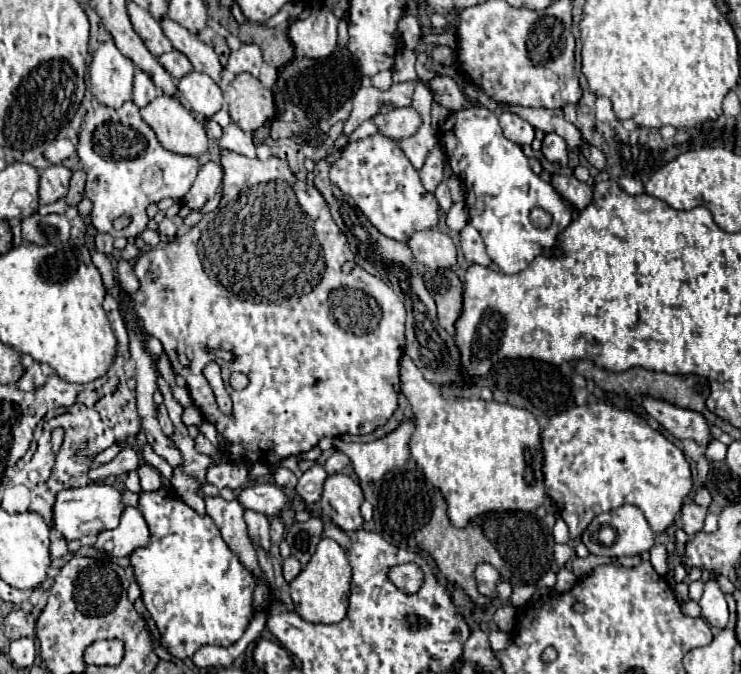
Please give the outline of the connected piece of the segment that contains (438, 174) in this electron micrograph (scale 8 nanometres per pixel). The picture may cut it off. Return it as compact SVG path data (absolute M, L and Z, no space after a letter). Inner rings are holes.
M436 145L434 153L430 153L430 157L426 157L424 167L420 169L420 179L426 187L426 191L434 193L434 189L444 179L442 173L444 173L444 149L442 149L442 145Z

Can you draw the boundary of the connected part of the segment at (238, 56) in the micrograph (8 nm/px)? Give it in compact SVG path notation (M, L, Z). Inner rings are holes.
M242 43L242 47L238 51L232 51L230 53L230 59L228 59L228 69L232 73L250 73L254 77L258 77L258 71L262 67L262 51L258 45L246 45Z

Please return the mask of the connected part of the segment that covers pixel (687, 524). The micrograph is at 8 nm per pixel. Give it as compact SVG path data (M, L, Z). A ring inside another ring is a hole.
M686 501L680 509L680 523L688 535L694 535L702 529L704 517L706 517L706 507L696 505L694 501Z

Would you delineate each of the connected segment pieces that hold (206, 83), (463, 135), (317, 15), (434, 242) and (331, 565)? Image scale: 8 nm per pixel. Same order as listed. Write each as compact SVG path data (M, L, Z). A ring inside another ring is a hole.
M192 71L178 83L180 97L200 115L212 117L222 107L222 89L206 73Z
M468 107L450 113L440 125L440 143L446 149L454 175L458 175L466 187L470 225L480 231L486 251L500 271L520 273L538 253L554 255L558 233L572 221L570 207L566 207L550 183L542 181L540 175L530 169L522 147L504 137L494 111ZM534 207L542 207L552 215L548 229L536 229L530 223L530 211Z
M322 7L306 19L296 19L288 29L288 37L294 43L296 53L310 59L324 59L336 51L336 25L338 19L334 13L328 7Z
M436 229L416 231L408 239L408 247L412 249L418 263L430 269L452 267L456 263L456 245L454 241Z
M324 537L312 559L306 563L306 567L298 573L298 577L290 583L290 595L296 605L296 613L310 621L310 623L338 623L346 617L346 605L348 605L348 593L350 593L350 563L346 557L346 551L334 541Z

